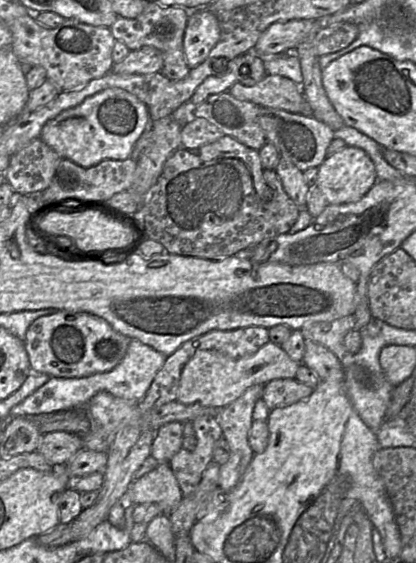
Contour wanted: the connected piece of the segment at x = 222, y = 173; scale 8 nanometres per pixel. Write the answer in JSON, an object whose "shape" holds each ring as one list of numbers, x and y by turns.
{"shape":[[179,147,167,158,156,183,147,192,138,215,147,236,160,242,165,247,165,252,205,259,224,259,263,240,288,233,299,216,301,208,284,190,276,170,264,169,263,178,271,191,270,200,259,197,253,176,240,159,203,160,196,151]]}

